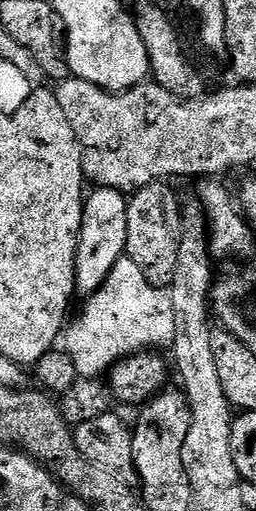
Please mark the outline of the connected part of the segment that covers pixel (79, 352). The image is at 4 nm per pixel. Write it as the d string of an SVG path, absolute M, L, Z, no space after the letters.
M126 255L120 257L99 290L89 294L85 301L82 313L67 326L62 337L63 348L74 360L76 374L81 378L99 378L100 373L105 374L125 357L172 342L174 307L167 290L150 284Z

